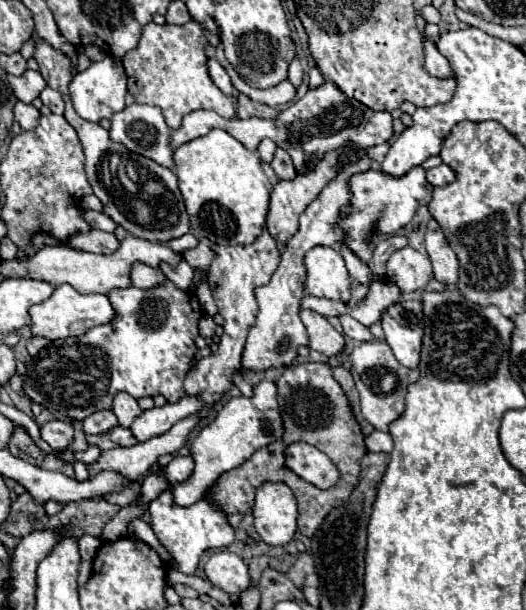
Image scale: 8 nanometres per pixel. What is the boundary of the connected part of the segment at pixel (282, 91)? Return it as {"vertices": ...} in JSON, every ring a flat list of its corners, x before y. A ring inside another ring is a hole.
{"vertices":[[221,48,217,50,217,60,221,62,221,66,223,66,223,68,227,70,227,74,231,76,233,86,235,86,239,92,247,94,247,96,249,96,251,100,255,100,255,102,263,102,263,104,269,104,269,106,277,106,277,104,287,104,287,102,291,102,291,100,295,98,297,88,295,88,289,80,283,80,281,84,277,84,277,86,271,88,271,90,255,90,255,88,247,86,247,84,239,78,239,74,235,72,235,68,231,68,231,64,227,64,227,60,223,58]]}

